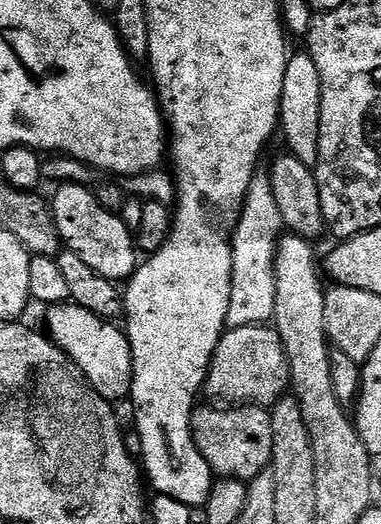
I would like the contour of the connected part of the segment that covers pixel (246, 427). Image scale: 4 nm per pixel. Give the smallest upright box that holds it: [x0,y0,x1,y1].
[190,404,272,483]

